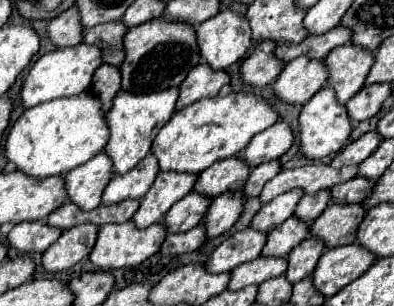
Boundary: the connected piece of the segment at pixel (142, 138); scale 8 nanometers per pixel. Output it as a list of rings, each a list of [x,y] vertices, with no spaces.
[[[170,88],[166,92],[152,92],[152,94],[118,92],[110,112],[106,112],[104,116],[110,130],[110,138],[104,146],[104,154],[108,154],[108,158],[112,160],[114,174],[126,174],[150,152],[150,144],[154,136],[160,132],[160,128],[170,120],[174,112],[174,104],[178,98],[176,90],[178,88]]]

